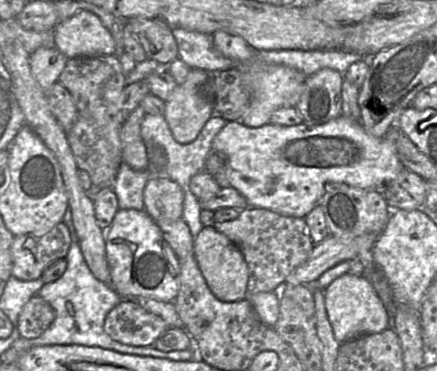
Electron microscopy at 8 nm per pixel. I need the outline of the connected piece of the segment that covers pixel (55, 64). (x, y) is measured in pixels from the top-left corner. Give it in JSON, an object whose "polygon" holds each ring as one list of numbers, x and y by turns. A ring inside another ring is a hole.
{"polygon":[[39,47,30,54,31,73,46,93,58,81,68,58,54,47]]}

